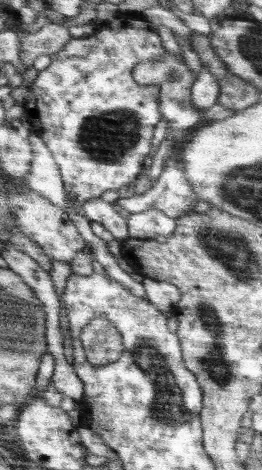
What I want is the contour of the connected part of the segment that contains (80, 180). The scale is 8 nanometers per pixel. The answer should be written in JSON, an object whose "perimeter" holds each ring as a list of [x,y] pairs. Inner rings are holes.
{"perimeter":[[[116,16],[110,22],[101,22],[101,30],[94,34],[68,40],[60,52],[51,54],[50,65],[38,71],[34,82],[28,85],[24,118],[30,122],[31,131],[40,136],[50,150],[60,170],[64,190],[80,205],[102,196],[106,190],[118,190],[130,184],[138,176],[138,170],[142,170],[152,145],[154,127],[161,120],[158,113],[160,87],[136,83],[132,72],[139,62],[156,61],[164,51],[160,36],[146,20],[132,19],[128,23]]]}

